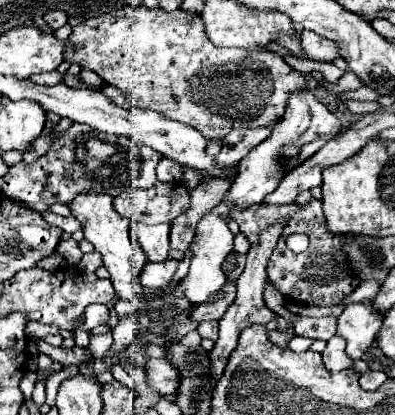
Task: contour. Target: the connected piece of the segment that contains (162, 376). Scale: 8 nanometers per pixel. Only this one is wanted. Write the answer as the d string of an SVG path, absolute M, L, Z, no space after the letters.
M154 360L146 364L146 384L162 396L174 394L178 388L178 370L166 360Z

